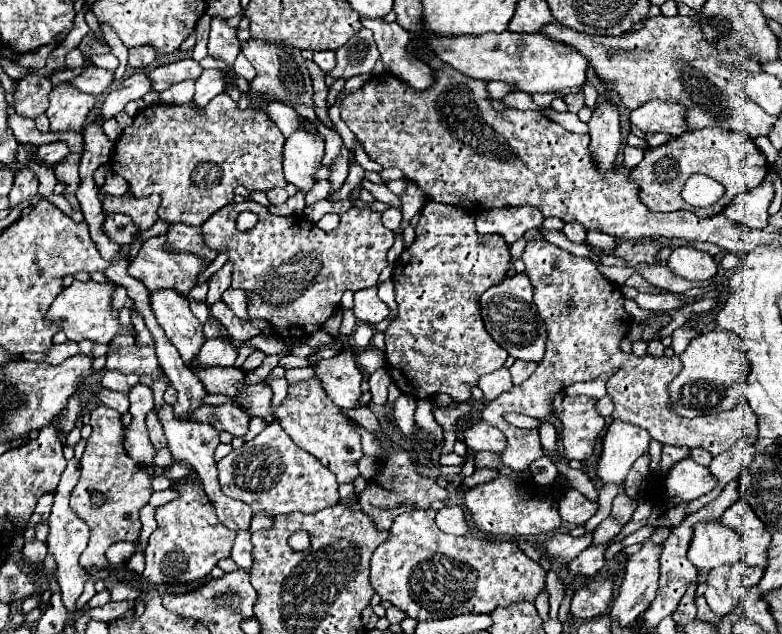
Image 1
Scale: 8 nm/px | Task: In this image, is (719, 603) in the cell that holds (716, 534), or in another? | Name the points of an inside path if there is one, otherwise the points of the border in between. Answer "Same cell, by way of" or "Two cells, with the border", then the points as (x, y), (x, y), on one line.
Two cells, with the border (708, 572), (710, 572), (712, 569), (715, 569), (716, 567), (721, 567), (724, 565), (733, 565), (734, 563), (743, 560)

